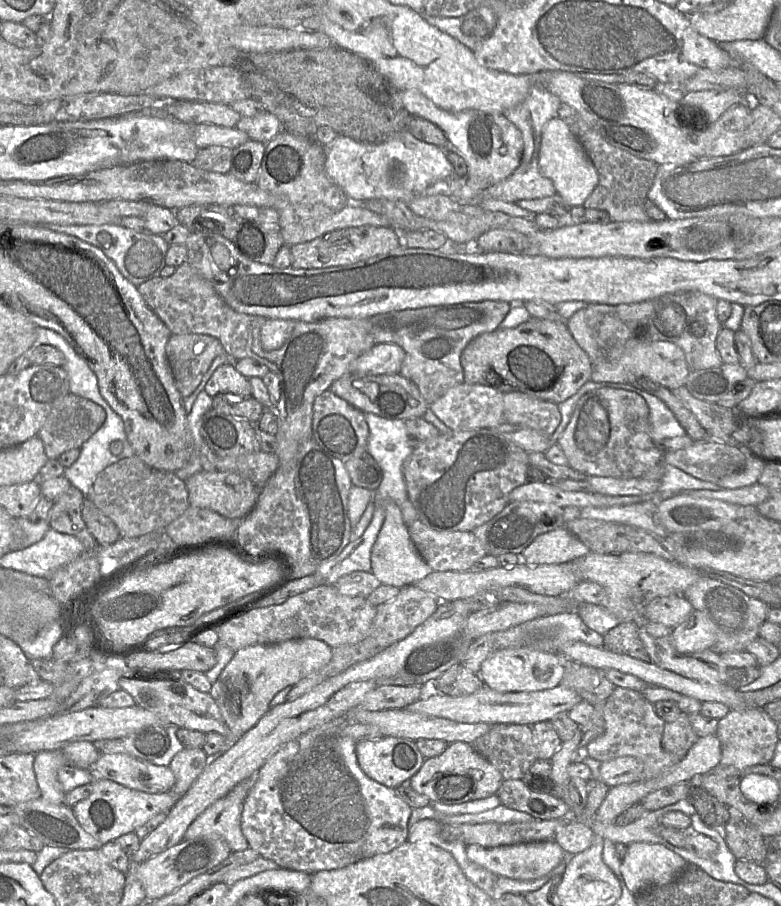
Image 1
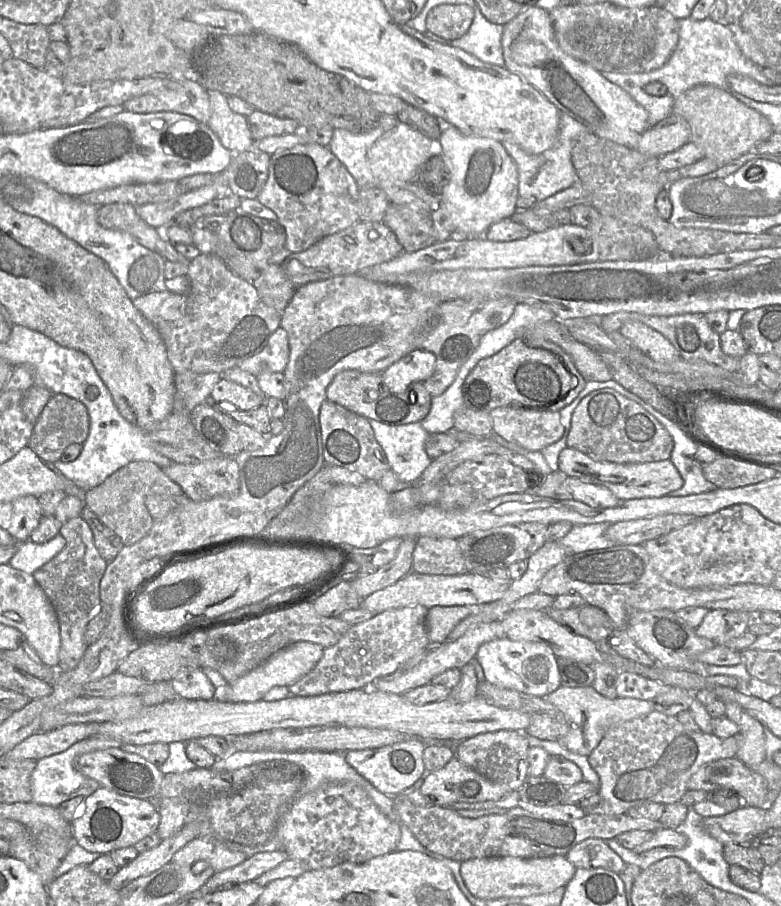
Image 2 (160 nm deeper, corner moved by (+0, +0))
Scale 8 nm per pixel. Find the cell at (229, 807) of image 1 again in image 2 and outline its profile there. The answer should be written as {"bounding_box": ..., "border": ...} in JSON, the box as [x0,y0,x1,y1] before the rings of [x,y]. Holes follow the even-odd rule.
{"bounding_box":[171,836,246,873],"border":[[[197,836],[178,850],[171,862],[181,867],[192,867],[197,861],[203,860],[216,873],[237,866],[246,858],[244,852],[231,850],[214,837]]]}

